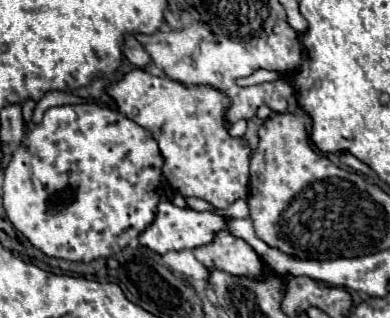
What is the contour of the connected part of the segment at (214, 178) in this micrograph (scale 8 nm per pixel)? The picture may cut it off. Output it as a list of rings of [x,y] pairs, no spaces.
[[[131,70],[123,80],[111,84],[107,94],[117,102],[121,114],[137,122],[157,140],[165,158],[163,176],[183,196],[197,196],[219,210],[235,200],[247,198],[251,150],[243,138],[233,138],[225,126],[229,98],[213,86],[183,86],[171,78],[157,78],[145,70]]]

